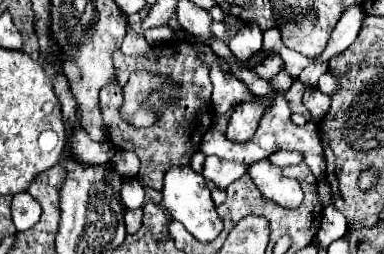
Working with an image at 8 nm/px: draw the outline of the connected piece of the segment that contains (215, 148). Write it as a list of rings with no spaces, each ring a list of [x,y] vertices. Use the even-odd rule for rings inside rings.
[[[274,97],[270,101],[270,105],[266,107],[262,119],[260,119],[260,125],[254,133],[254,137],[248,141],[248,143],[232,143],[228,141],[225,135],[217,130],[208,130],[204,137],[202,137],[202,143],[200,143],[200,149],[206,153],[206,155],[218,155],[220,159],[226,159],[226,161],[236,161],[236,163],[256,163],[260,159],[266,159],[268,155],[280,151],[280,149],[286,149],[286,151],[298,151],[302,153],[304,157],[304,163],[310,167],[310,171],[316,175],[318,181],[325,180],[326,173],[326,161],[324,159],[324,153],[322,153],[322,145],[320,145],[320,135],[318,135],[318,125],[316,123],[306,123],[302,127],[294,125],[292,119],[290,119],[290,109],[288,109],[288,103],[284,101],[284,97]]]

